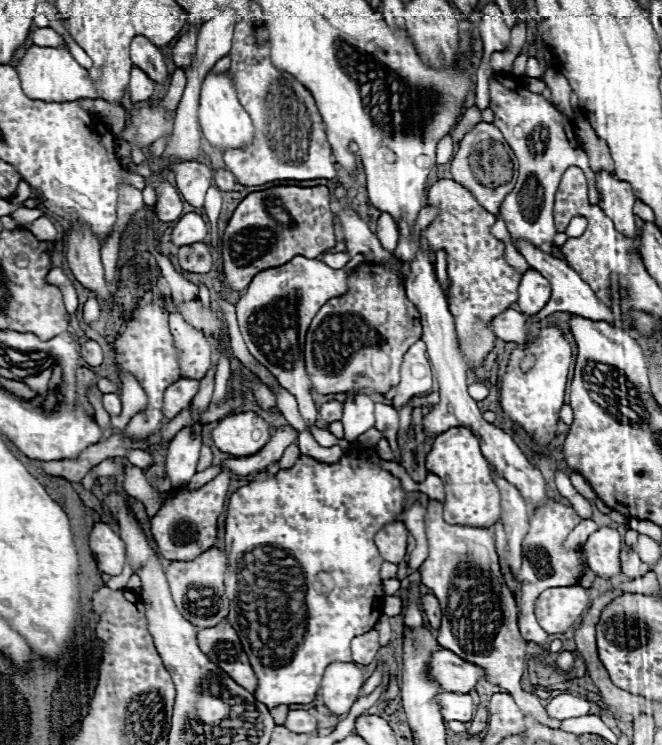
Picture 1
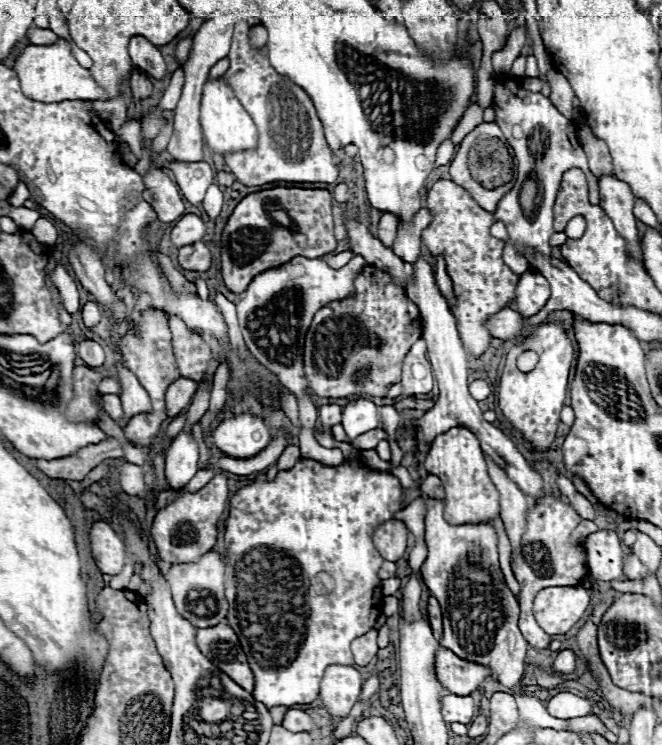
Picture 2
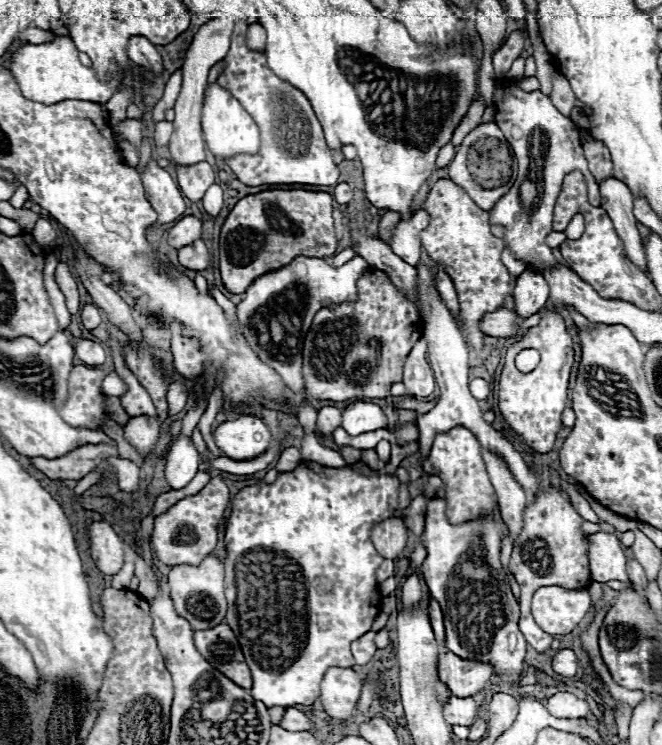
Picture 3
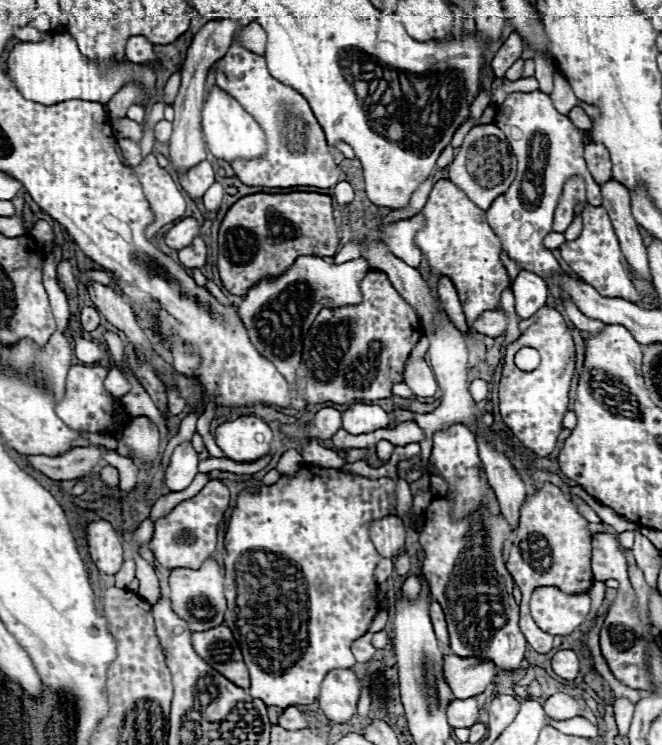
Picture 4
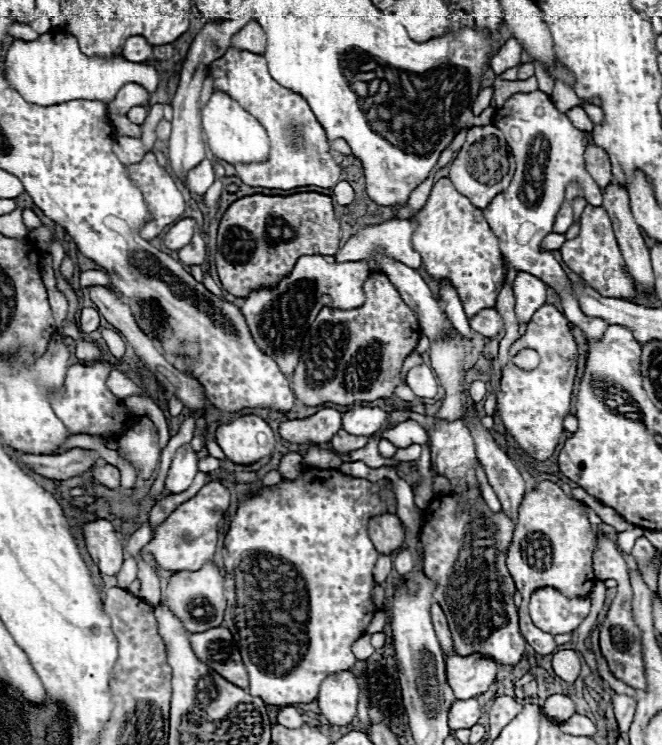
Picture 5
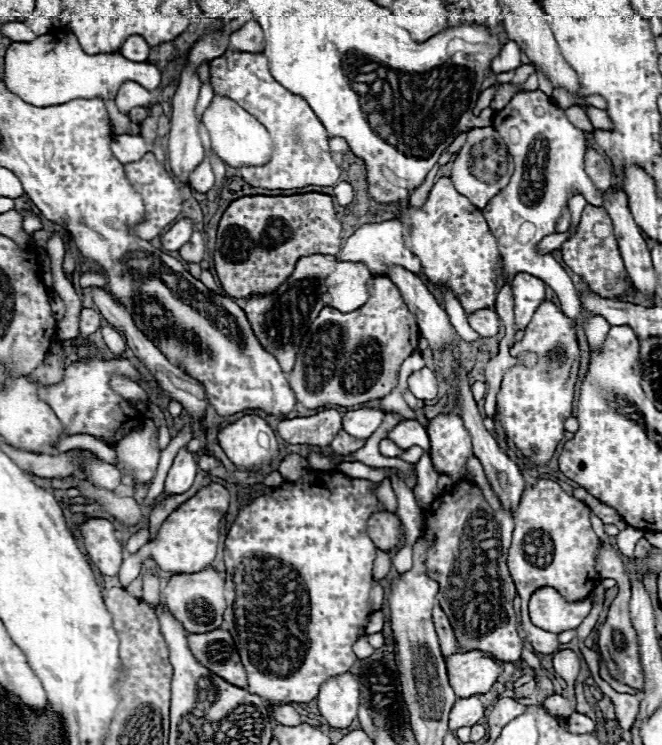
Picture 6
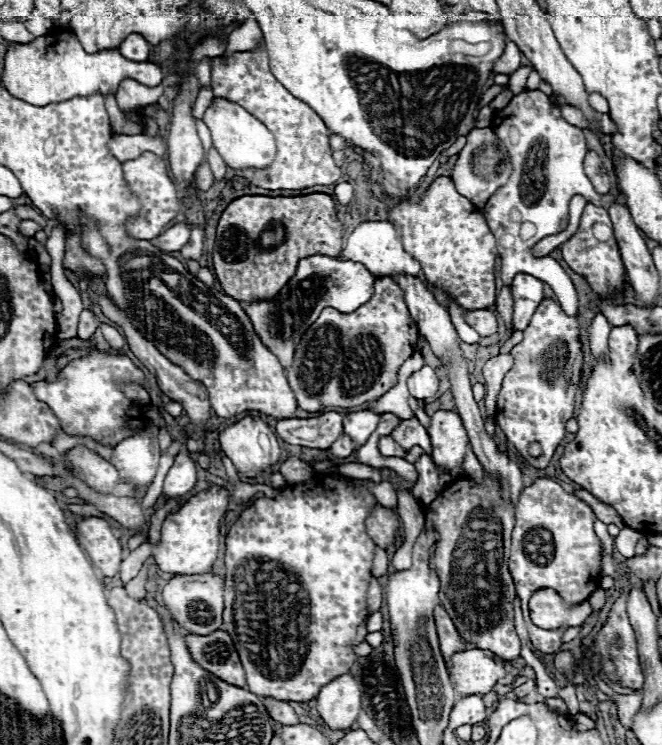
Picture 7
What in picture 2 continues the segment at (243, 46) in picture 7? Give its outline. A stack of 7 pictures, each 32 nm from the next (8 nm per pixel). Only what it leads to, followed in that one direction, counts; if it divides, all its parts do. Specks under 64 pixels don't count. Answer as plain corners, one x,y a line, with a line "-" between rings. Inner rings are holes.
260,24
250,26
250,46
252,48
262,48
266,46
266,28

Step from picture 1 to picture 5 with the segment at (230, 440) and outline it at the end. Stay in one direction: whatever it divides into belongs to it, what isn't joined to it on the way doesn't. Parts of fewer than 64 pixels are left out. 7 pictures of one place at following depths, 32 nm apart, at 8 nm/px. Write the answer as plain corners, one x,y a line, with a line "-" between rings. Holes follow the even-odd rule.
242,416
242,418
234,420
232,424
220,426
216,432
216,442
224,450
226,458
232,460
234,464
240,464
240,466
252,466
260,460
268,460
268,458
272,458
274,448
276,448
274,432
260,416

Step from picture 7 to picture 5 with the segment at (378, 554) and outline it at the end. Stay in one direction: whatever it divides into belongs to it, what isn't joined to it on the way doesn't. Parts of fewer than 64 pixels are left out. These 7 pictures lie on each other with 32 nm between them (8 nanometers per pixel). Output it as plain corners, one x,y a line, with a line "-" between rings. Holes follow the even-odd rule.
380,554
376,560
376,566
374,566
374,580
384,582
390,572
392,572
392,558
386,554

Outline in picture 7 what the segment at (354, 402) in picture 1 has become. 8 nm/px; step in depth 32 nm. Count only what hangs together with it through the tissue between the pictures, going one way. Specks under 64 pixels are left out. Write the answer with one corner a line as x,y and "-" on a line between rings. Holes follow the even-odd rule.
358,410
358,412
348,412
344,416
344,434
352,438
356,444
364,444
370,434
376,430
380,422
380,414
374,414
370,410

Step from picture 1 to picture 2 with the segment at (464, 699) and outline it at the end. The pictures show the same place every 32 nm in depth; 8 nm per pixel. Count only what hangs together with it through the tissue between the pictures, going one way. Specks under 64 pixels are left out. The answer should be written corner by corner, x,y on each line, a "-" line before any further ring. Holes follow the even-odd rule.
448,694
442,698
442,714
448,724
460,722
460,724
472,724
476,716
476,704
472,696
456,696

